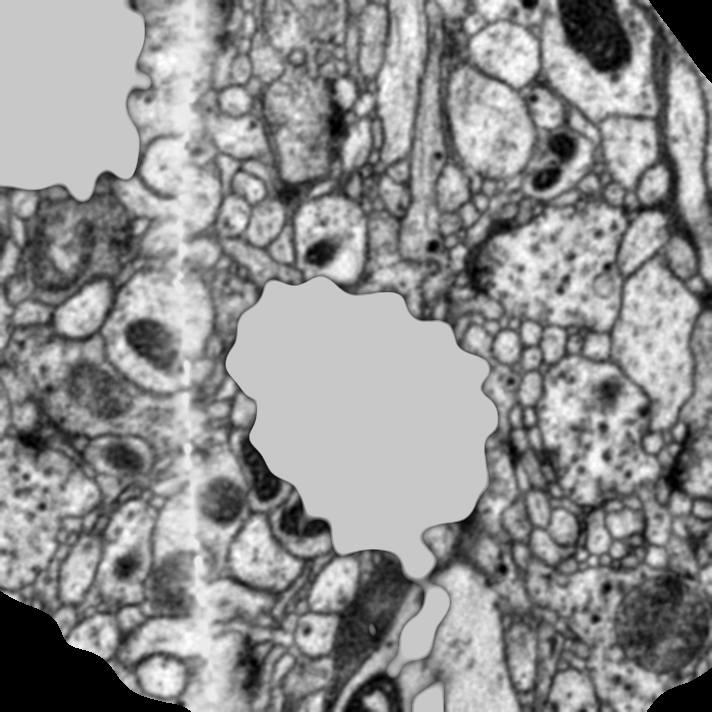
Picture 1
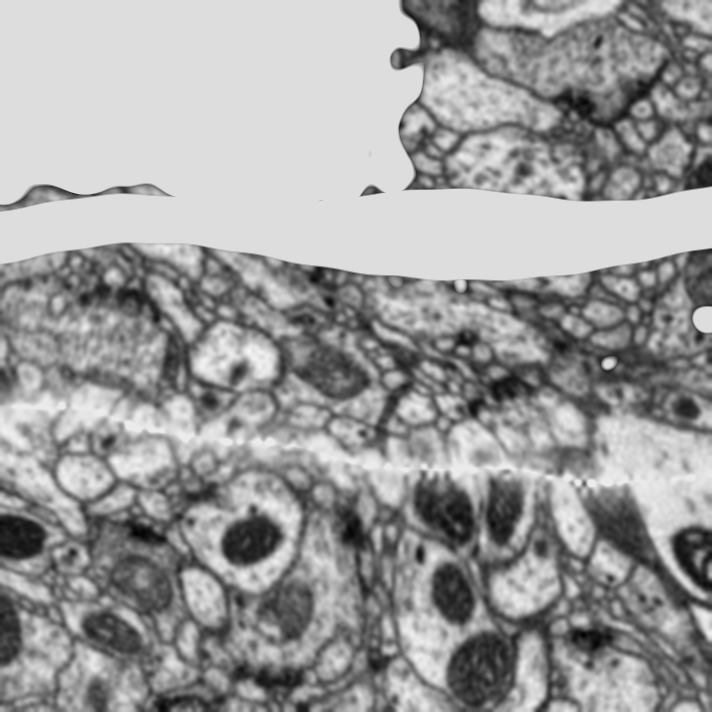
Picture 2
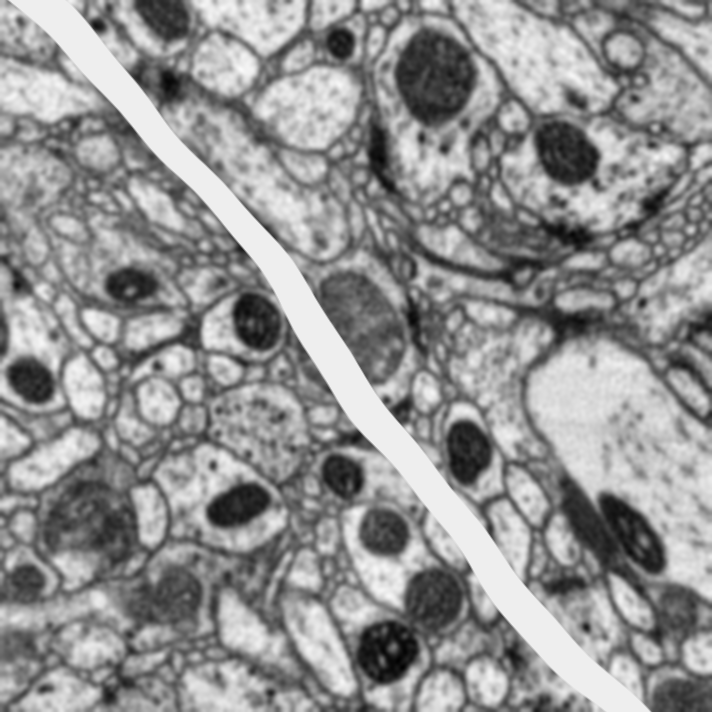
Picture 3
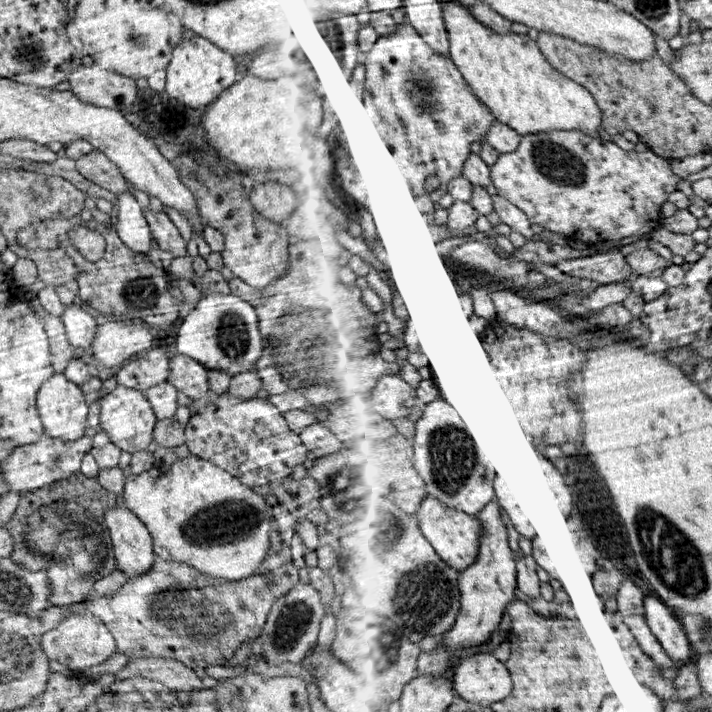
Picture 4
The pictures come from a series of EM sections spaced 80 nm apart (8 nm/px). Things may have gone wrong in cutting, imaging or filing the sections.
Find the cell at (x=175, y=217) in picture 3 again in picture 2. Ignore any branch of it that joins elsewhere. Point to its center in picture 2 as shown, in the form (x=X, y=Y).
(x=170, y=299)

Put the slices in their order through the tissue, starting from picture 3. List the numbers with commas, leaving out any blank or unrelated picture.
3, 4, 1, 2

